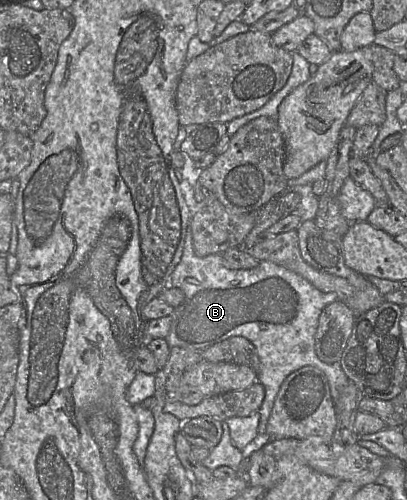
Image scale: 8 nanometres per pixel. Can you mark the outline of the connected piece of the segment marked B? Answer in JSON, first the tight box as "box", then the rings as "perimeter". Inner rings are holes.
{"box":[166,226,349,450],"perimeter":[[[190,226],[181,260],[166,289],[170,288],[181,289],[185,296],[184,301],[173,309],[166,337],[170,348],[205,350],[234,336],[245,337],[256,348],[260,360],[257,382],[264,386],[265,397],[257,412],[260,420],[253,450],[261,449],[270,441],[266,433],[269,416],[282,383],[291,373],[305,366],[321,370],[328,381],[333,401],[349,382],[339,363],[324,363],[315,352],[319,316],[327,305],[338,301],[337,295],[318,290],[297,273],[269,261],[260,261],[253,269],[234,270],[228,268],[221,254],[198,257],[194,252]]]}

